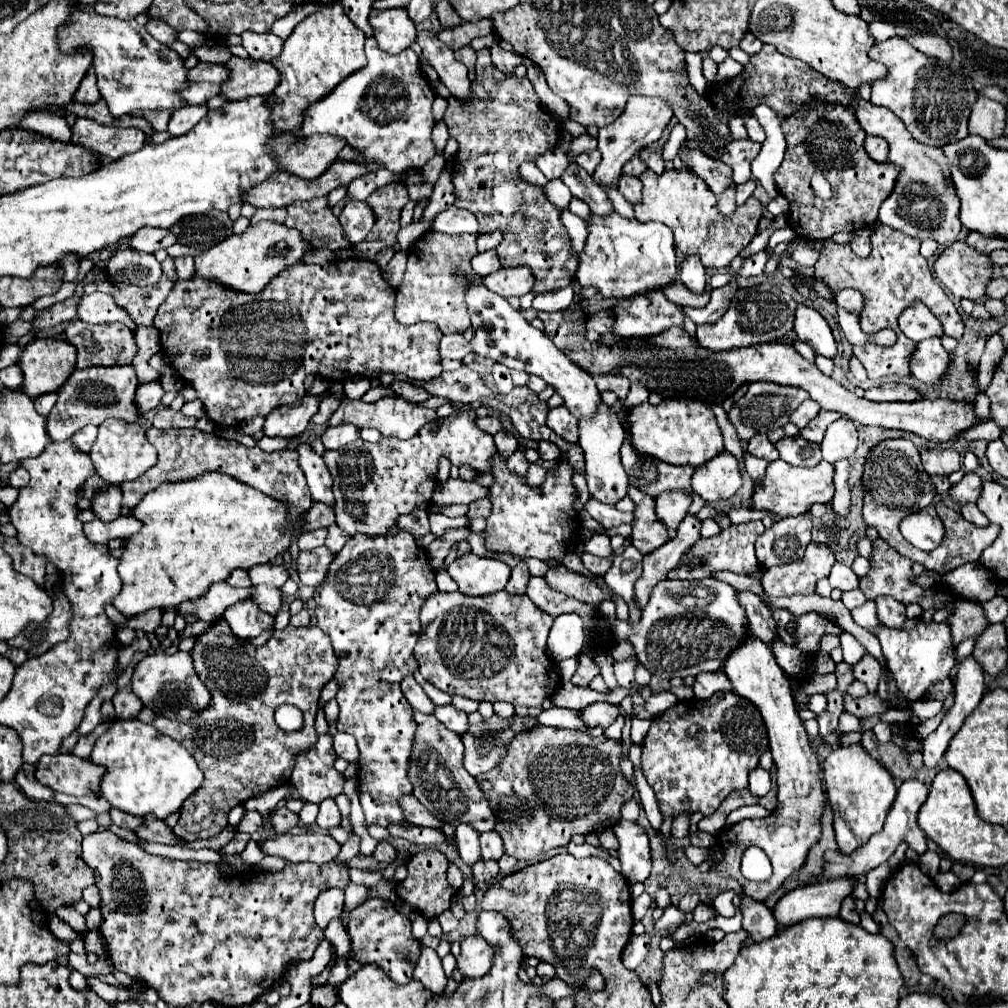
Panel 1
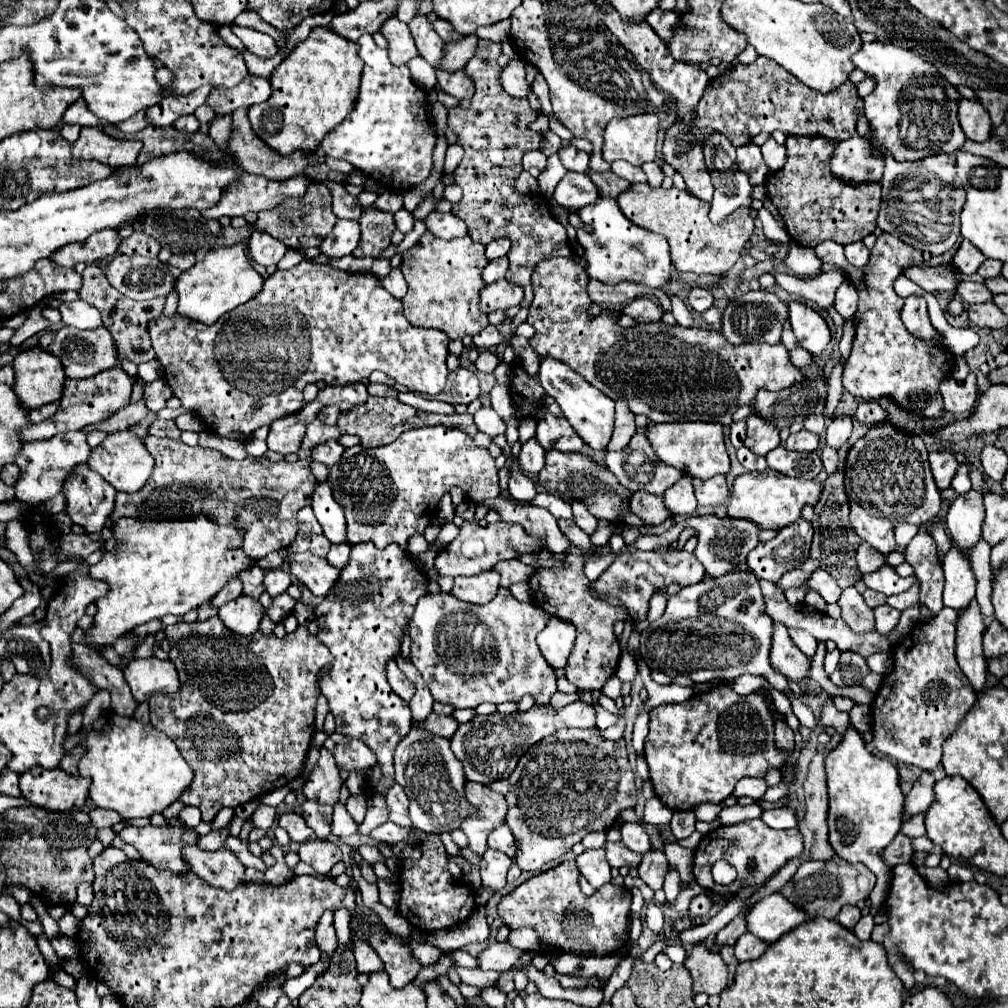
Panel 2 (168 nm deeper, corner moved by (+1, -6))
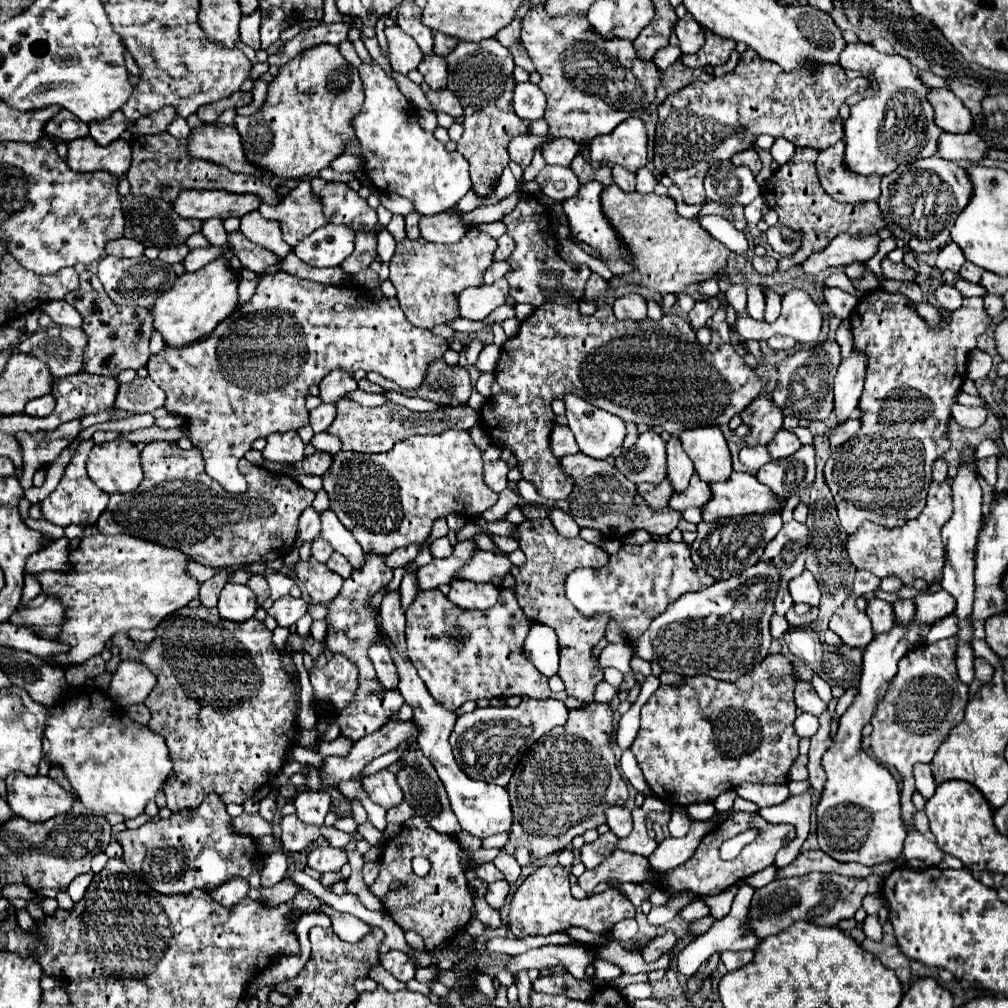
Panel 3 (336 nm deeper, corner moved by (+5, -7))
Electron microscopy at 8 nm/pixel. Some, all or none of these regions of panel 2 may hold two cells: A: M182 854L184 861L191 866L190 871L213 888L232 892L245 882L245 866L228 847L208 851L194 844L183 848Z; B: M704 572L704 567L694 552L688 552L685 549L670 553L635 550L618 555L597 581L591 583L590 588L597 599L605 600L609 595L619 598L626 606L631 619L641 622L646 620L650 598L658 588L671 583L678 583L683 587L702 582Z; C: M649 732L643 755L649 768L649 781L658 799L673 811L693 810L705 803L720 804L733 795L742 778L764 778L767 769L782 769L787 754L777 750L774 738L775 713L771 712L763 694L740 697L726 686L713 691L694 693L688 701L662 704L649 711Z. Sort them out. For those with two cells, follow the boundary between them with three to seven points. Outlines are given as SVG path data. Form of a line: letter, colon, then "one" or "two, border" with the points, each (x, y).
A: one
B: one
C: one

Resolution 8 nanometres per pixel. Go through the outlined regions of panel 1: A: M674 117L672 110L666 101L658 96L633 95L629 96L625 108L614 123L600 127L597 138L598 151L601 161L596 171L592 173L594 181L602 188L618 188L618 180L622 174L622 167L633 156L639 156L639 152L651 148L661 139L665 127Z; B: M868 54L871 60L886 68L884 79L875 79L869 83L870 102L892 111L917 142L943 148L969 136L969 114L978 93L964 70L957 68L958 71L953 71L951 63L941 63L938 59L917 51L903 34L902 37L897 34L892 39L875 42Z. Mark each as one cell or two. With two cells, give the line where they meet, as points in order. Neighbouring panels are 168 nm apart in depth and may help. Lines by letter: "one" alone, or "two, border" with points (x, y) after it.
A: one
B: one

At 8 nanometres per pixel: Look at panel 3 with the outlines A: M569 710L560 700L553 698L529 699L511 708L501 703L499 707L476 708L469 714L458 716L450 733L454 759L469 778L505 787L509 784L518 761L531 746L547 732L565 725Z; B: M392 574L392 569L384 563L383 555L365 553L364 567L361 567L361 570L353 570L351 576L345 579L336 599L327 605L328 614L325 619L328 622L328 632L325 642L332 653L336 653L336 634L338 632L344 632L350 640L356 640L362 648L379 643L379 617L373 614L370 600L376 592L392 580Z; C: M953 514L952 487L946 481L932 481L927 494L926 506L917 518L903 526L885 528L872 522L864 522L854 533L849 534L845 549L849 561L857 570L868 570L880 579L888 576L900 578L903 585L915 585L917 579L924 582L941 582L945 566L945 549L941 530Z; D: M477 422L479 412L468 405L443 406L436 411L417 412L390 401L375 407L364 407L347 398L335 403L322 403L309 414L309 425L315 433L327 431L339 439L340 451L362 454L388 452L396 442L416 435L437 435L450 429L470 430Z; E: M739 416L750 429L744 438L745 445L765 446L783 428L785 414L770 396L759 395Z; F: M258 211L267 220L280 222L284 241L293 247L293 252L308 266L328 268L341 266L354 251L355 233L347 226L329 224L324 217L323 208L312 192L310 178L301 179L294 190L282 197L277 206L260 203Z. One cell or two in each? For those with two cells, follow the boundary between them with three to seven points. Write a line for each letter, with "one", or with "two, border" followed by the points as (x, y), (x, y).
A: one
B: one
C: one
D: two, border (335, 403), (335, 417), (327, 431)
E: one
F: two, border (328, 224), (312, 231), (293, 247)

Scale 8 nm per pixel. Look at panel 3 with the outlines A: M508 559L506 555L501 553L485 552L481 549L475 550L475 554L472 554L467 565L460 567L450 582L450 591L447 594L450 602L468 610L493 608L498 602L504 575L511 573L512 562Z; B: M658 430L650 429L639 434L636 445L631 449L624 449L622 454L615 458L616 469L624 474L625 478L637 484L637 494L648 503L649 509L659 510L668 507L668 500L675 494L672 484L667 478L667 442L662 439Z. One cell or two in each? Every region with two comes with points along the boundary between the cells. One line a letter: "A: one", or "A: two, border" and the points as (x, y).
A: two, border (454, 578), (464, 578), (475, 582), (489, 581), (500, 586)
B: two, border (666, 476), (657, 484), (642, 481), (637, 485)

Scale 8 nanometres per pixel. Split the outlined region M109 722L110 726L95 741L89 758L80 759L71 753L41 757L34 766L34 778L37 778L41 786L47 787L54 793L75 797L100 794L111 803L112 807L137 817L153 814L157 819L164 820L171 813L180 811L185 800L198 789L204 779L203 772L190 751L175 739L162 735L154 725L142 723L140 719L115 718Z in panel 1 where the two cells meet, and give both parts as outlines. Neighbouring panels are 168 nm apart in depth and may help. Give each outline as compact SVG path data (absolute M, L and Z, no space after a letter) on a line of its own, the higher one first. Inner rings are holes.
M115 718L95 741L89 759L105 769L101 776L100 795L112 807L137 817L148 814L164 820L180 811L189 795L203 783L203 772L190 751L175 739L162 735L154 725L140 719Z
M71 753L41 757L34 766L34 778L41 786L54 793L75 797L100 794L101 776L104 773L101 765Z

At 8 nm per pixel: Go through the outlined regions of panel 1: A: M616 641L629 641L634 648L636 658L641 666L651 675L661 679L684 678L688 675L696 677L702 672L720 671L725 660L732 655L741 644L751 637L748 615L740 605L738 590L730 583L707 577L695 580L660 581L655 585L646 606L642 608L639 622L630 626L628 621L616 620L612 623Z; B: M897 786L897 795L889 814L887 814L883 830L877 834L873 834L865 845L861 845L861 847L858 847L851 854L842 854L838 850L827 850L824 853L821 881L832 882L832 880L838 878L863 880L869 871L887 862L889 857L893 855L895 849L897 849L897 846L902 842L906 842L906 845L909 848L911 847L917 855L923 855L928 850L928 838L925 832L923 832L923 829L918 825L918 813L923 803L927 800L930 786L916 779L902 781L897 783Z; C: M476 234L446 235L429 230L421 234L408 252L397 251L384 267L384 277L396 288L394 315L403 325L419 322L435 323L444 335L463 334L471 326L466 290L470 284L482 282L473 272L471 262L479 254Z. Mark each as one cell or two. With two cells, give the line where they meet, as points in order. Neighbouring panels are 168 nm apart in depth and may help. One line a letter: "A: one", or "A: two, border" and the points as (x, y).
A: one
B: one
C: two, border (407, 252), (404, 274), (399, 285), (395, 287)

